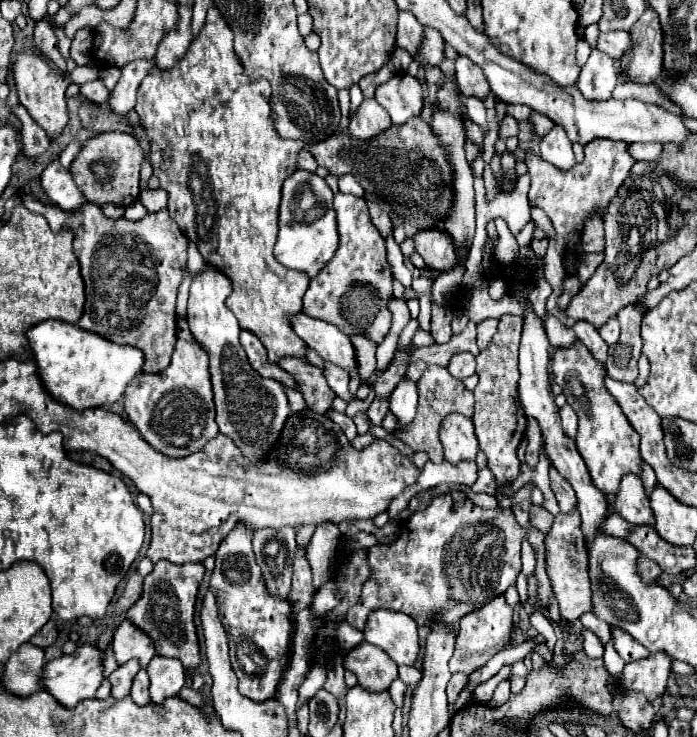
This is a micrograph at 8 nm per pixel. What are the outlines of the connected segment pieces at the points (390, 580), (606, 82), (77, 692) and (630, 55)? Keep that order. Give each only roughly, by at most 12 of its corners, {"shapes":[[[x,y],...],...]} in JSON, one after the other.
{"shapes":[[[435,496],[389,544],[345,620],[429,626],[515,584],[511,508]],[[593,50],[577,88],[587,100],[609,100],[615,60]],[[95,644],[47,662],[43,690],[65,708],[93,698],[103,664]],[[653,10],[629,30],[633,48],[621,76],[653,84],[661,76],[663,32]]]}

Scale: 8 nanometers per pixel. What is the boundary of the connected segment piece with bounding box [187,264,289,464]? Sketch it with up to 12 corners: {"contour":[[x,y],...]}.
{"contour":[[205,264],[187,322],[209,356],[219,432],[257,464],[289,402],[261,378],[225,306],[231,280]]}

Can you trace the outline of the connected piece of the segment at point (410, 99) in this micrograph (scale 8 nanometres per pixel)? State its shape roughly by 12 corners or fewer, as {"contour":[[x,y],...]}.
{"contour":[[395,74],[375,100],[395,126],[423,110],[421,82]]}

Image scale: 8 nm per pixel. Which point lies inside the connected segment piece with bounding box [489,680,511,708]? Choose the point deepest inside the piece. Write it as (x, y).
(501, 695)

